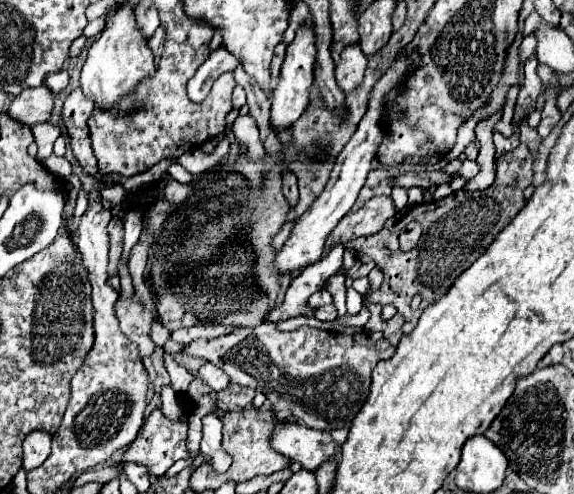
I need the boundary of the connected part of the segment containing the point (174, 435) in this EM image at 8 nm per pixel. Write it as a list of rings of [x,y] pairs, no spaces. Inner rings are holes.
[[[154,409],[142,425],[136,441],[124,451],[124,461],[148,465],[152,475],[164,475],[178,459],[188,457],[188,421],[174,423]]]

